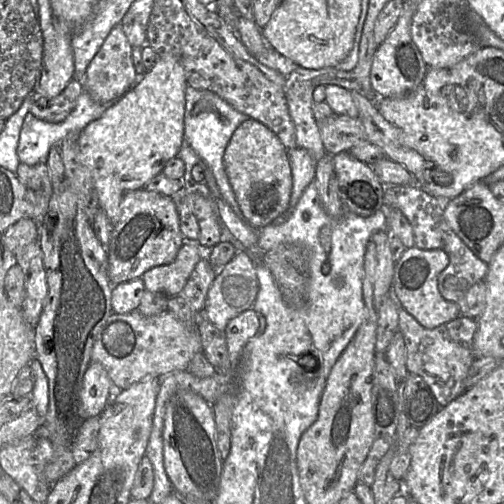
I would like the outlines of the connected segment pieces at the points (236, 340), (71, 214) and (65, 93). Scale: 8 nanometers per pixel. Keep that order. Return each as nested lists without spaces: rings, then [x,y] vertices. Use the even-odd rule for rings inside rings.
[[[253,309],[242,312],[227,324],[224,332],[233,368],[239,363],[245,345],[257,335],[258,330],[259,319],[257,312]]]
[[[65,178],[64,186],[52,194],[47,213],[38,226],[38,242],[43,253],[48,291],[38,324],[35,326],[34,359],[41,364],[48,380],[48,409],[42,424],[45,427],[45,436],[52,444],[53,456],[44,469],[44,478],[52,487],[77,465],[74,461],[72,446],[85,421],[80,415],[83,378],[91,362],[94,342],[113,313],[111,297],[114,285],[108,276],[106,248],[96,237],[89,215],[79,207],[78,194],[65,183]]]
[[[74,78],[67,84],[60,95],[54,98],[46,97],[36,90],[32,92],[29,112],[45,122],[62,122],[75,108],[82,90],[82,84]]]

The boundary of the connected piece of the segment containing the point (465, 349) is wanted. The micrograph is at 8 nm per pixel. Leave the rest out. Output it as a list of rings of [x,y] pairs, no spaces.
[[[394,295],[393,299],[399,308],[398,331],[405,343],[407,370],[421,376],[439,405],[444,407],[465,392],[464,380],[476,359],[473,353],[473,338],[477,330],[477,320],[460,315],[434,329],[427,329],[399,305]]]

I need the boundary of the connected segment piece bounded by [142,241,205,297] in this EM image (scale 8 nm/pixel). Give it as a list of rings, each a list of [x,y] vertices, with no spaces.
[[[185,241],[173,262],[153,267],[143,274],[146,290],[168,297],[179,295],[204,255],[205,250],[197,241]]]

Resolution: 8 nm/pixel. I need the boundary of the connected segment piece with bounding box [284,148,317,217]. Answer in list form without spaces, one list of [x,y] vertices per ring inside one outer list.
[[[295,148],[288,152],[293,184],[289,208],[284,216],[292,213],[308,185],[315,181],[317,161],[303,148]]]

